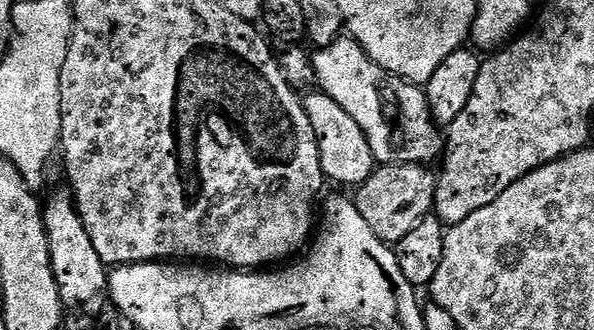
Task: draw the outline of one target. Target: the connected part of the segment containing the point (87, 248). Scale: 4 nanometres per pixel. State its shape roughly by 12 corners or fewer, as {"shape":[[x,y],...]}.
{"shape":[[68,191],[43,204],[51,266],[66,309],[107,288]]}

